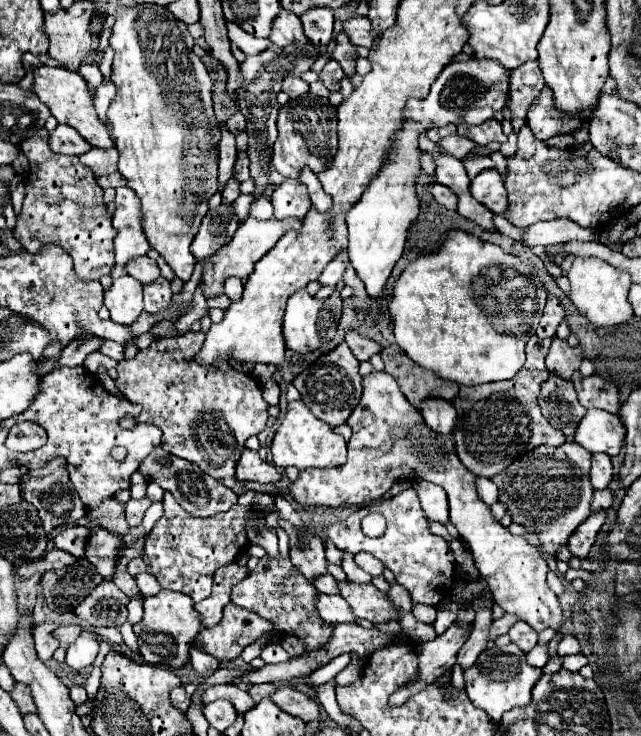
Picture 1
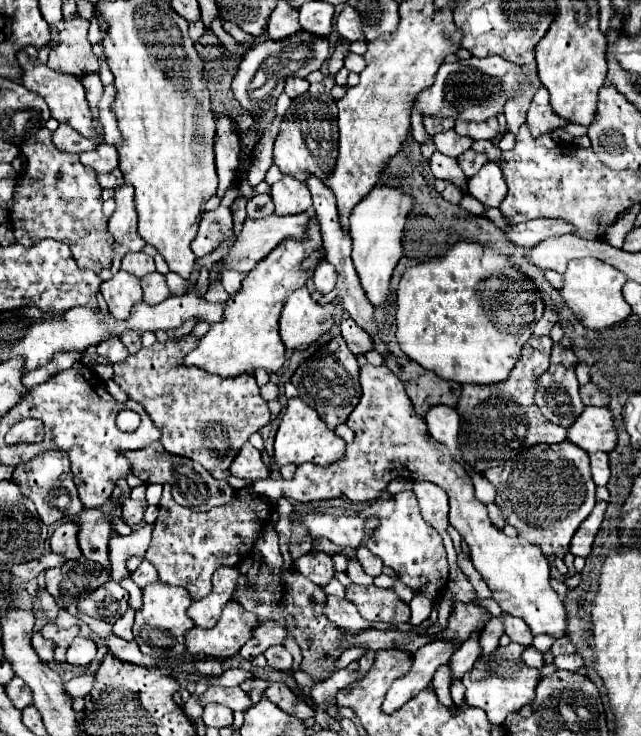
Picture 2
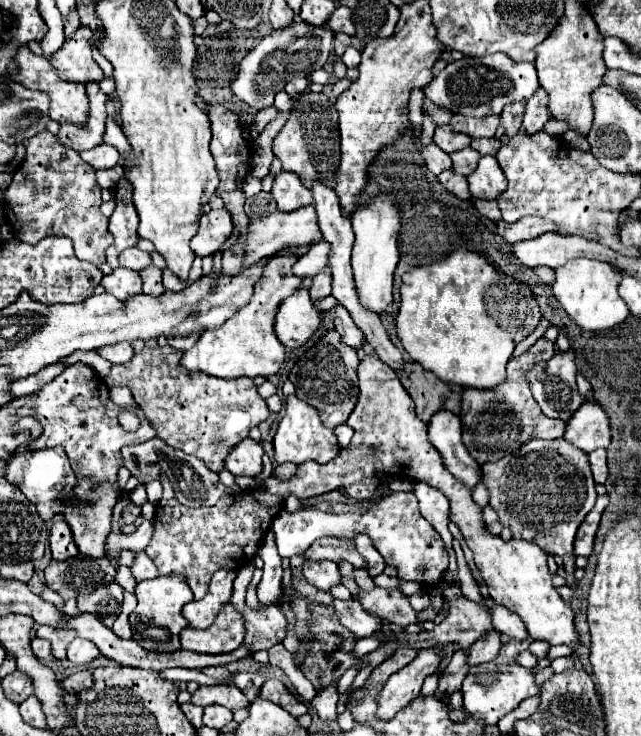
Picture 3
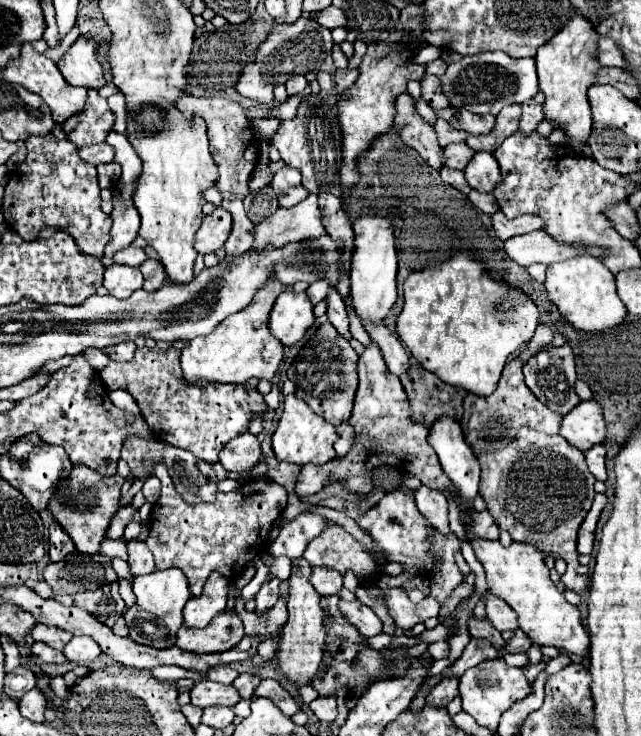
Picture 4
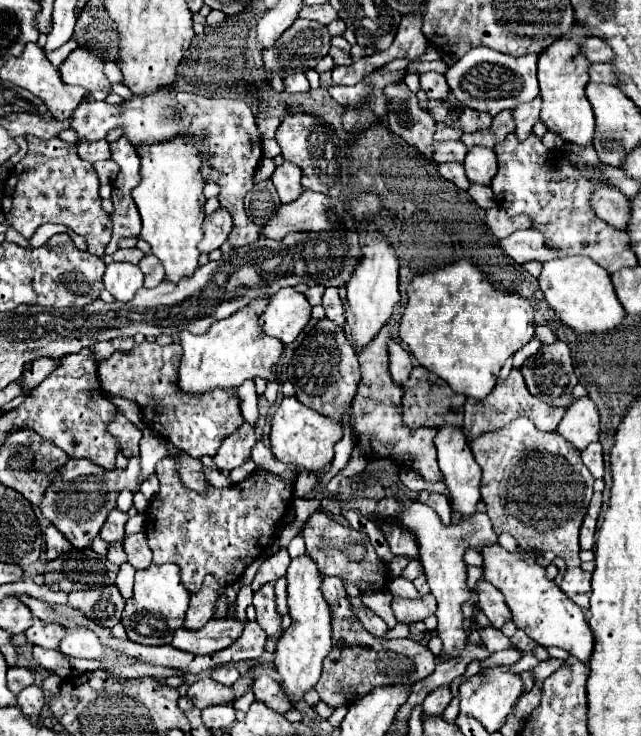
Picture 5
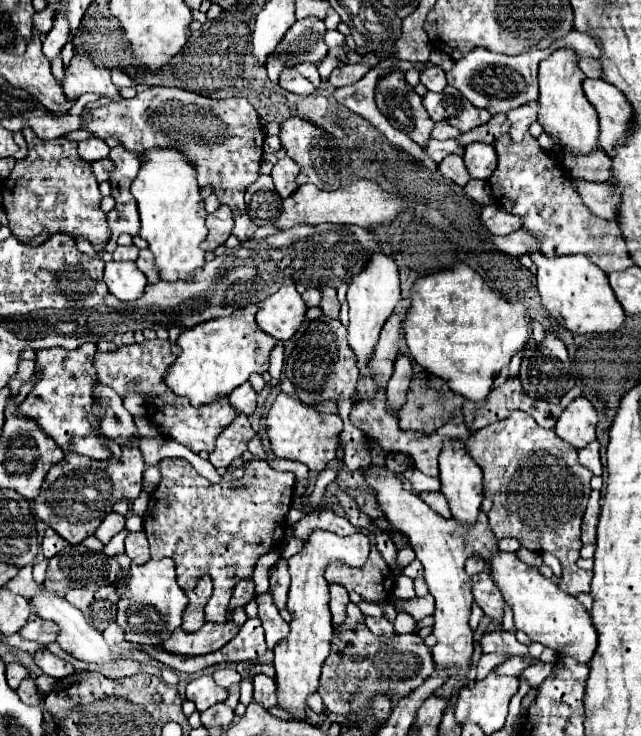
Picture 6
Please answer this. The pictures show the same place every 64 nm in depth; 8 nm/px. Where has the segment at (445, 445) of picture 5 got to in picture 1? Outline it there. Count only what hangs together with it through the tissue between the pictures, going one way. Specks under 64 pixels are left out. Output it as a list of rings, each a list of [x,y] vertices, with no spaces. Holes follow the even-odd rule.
[[[426,398],[420,404],[420,412],[422,412],[426,424],[438,434],[448,436],[456,424],[456,410],[452,408],[450,402],[446,402],[442,398]]]

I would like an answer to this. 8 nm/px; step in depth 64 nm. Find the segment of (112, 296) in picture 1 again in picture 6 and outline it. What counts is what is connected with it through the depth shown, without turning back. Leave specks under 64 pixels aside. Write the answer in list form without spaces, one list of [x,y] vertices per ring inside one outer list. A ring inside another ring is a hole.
[[[108,262],[104,268],[104,282],[108,292],[118,300],[138,300],[146,288],[146,276],[138,270],[136,262]]]

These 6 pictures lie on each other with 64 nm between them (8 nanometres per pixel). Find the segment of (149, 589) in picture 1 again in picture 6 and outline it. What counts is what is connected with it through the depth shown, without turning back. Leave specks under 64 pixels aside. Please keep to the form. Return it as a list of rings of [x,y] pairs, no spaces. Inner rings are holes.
[[[132,532],[126,536],[126,554],[134,564],[146,564],[150,560],[148,540],[144,532]]]

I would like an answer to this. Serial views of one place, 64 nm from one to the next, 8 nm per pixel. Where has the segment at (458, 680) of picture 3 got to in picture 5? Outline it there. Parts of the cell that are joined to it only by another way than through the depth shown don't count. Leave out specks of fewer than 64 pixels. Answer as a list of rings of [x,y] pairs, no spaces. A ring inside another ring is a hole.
[[[450,684],[448,686],[440,686],[440,690],[434,690],[426,696],[426,700],[422,702],[424,706],[424,716],[436,716],[442,714],[444,708],[450,704],[452,700],[452,692],[450,692]]]

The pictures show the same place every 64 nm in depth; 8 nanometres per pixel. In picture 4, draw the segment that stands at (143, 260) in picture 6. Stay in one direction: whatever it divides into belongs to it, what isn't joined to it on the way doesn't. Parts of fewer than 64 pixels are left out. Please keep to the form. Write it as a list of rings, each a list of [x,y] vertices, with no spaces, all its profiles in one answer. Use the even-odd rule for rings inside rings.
[[[148,260],[148,262],[144,262],[144,264],[140,266],[140,272],[142,272],[142,276],[144,276],[144,290],[146,290],[146,292],[154,292],[154,290],[158,290],[160,286],[164,286],[164,276],[166,276],[166,272],[164,272],[164,266],[162,266],[160,262]]]

